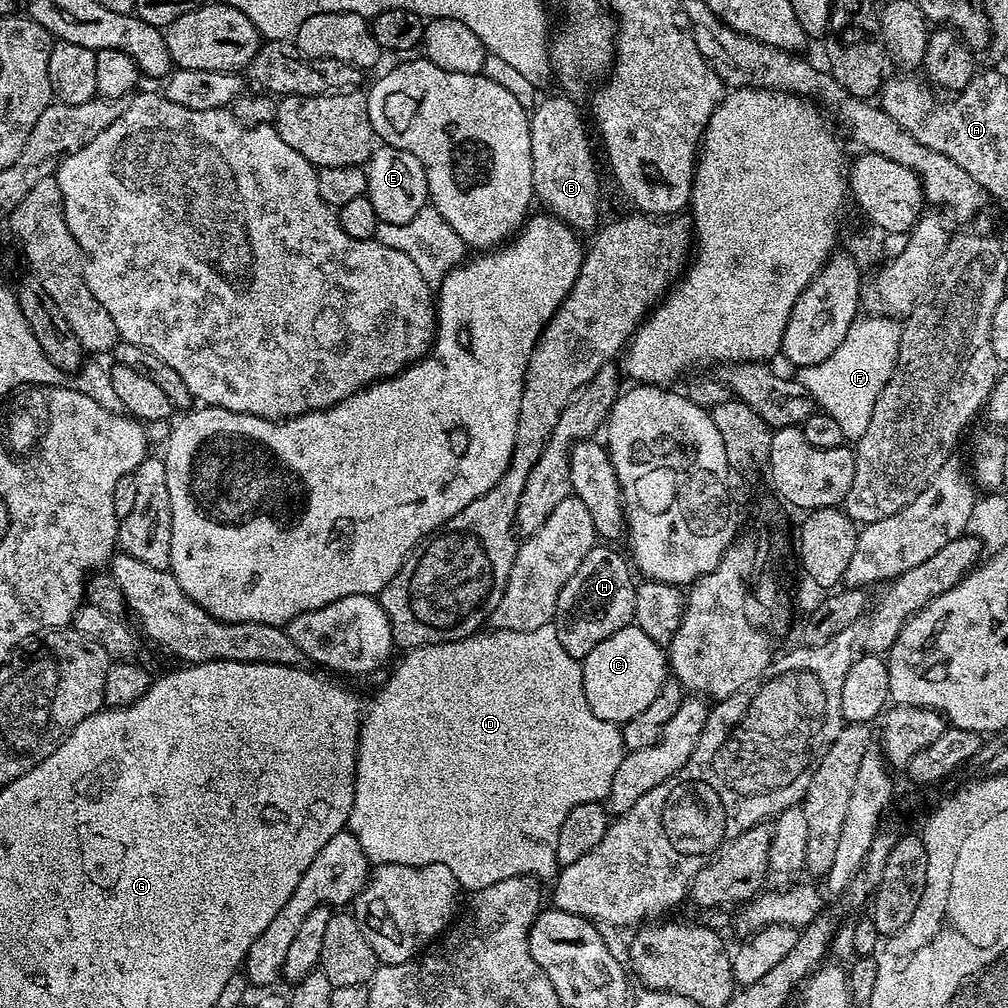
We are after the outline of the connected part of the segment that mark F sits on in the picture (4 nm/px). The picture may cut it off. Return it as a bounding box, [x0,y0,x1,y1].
[798,314,901,442]

